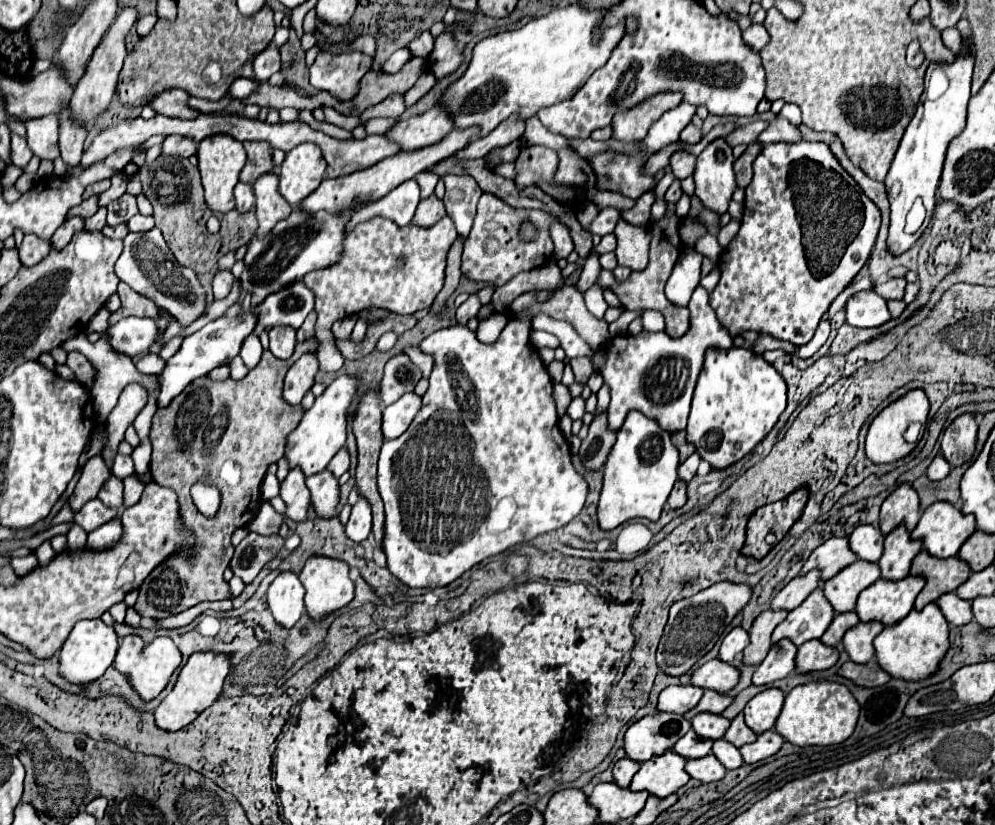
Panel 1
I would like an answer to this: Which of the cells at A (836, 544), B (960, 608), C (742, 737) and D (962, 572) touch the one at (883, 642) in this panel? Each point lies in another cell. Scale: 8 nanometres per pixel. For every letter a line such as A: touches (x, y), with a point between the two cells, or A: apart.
A: apart
B: touches (942, 614)
C: apart
D: touches (924, 606)

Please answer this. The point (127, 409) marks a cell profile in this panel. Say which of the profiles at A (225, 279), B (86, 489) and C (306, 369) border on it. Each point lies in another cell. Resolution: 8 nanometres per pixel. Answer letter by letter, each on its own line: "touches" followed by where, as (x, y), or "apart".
A: apart
B: touches (105, 462)
C: apart

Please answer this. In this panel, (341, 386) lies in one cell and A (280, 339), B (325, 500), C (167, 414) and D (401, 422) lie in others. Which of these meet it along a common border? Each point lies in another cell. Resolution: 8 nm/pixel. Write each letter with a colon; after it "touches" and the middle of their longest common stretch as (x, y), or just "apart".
A: apart
B: touches (316, 473)
C: touches (291, 432)
D: apart

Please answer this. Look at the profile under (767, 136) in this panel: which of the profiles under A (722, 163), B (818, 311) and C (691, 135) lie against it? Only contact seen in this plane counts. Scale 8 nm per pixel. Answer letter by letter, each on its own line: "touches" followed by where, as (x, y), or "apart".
A: apart
B: touches (782, 141)
C: apart

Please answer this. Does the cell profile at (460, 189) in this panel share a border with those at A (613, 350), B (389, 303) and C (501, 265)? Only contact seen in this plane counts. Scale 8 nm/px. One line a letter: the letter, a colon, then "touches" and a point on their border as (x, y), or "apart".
A: apart
B: touches (454, 225)
C: touches (474, 217)

